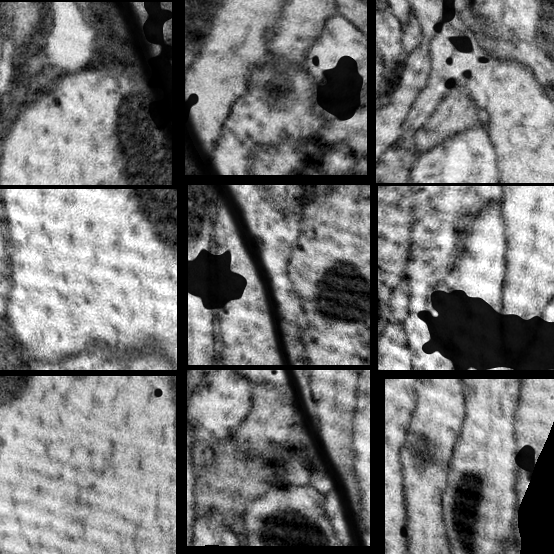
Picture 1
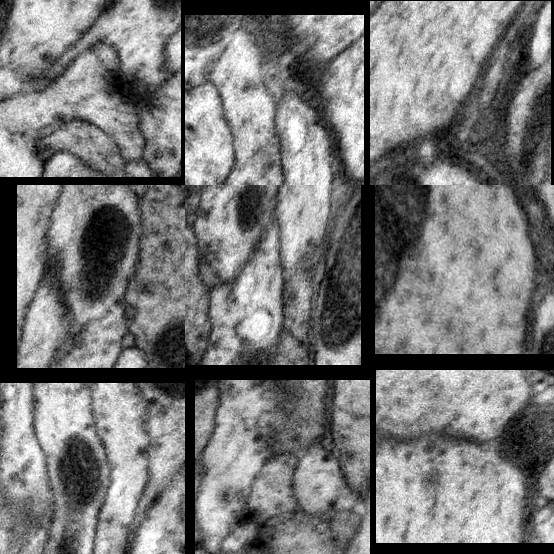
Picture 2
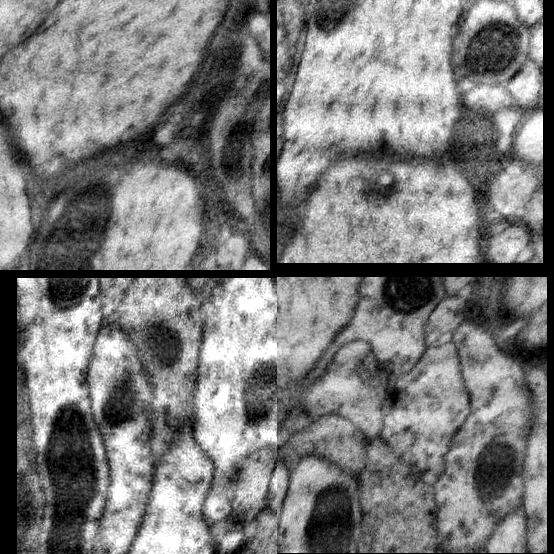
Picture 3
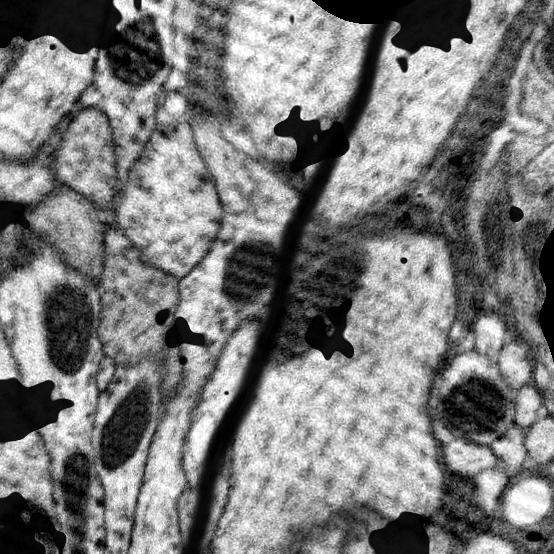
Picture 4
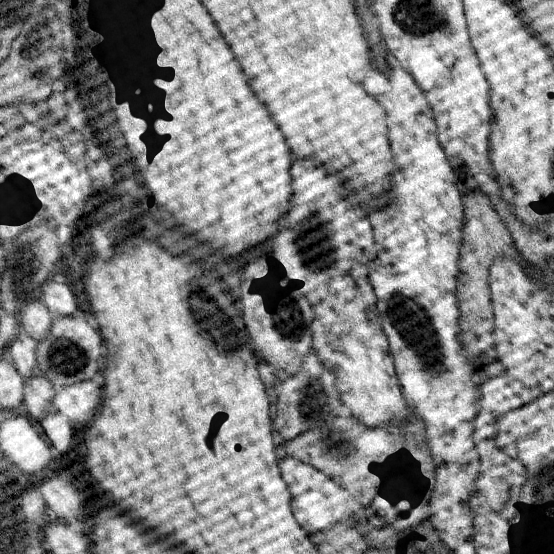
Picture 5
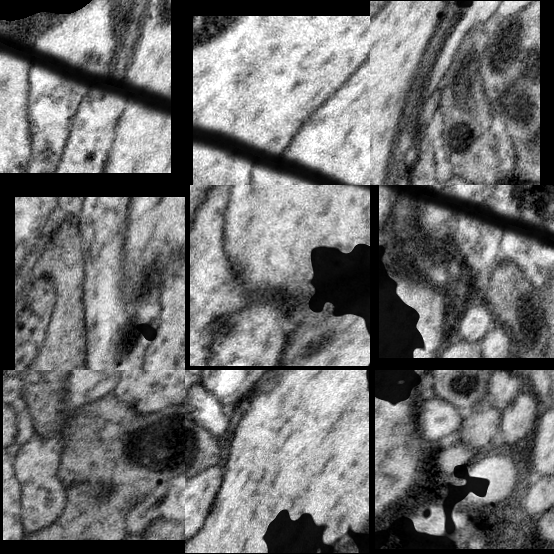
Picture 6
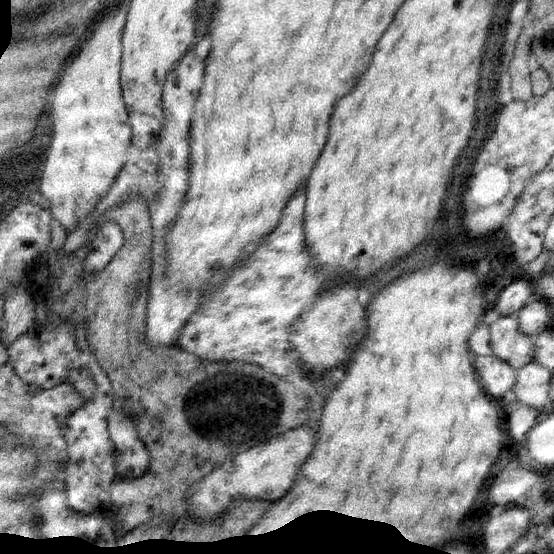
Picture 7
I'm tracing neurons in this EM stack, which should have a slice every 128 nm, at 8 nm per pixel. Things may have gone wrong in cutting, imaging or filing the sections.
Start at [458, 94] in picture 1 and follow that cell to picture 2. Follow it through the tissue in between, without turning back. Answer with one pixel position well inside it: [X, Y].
[92, 145]

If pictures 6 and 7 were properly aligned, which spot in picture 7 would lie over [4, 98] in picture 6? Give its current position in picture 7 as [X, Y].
[98, 73]

